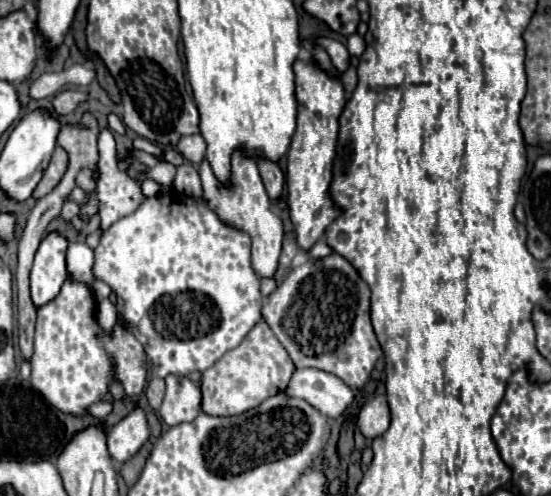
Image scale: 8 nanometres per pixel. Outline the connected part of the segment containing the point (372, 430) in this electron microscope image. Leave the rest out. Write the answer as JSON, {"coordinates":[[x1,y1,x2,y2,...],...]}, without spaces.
{"coordinates":[[377,395,375,399,367,401,359,413,359,431,367,439,375,439,387,431,391,425,391,409,387,407,387,397]]}

